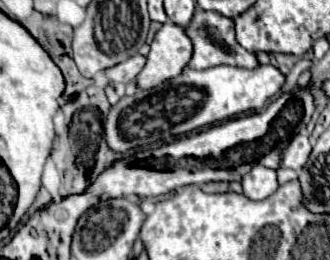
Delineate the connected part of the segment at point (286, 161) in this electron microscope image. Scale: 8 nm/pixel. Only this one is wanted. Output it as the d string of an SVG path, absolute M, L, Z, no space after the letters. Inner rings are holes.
M297 134L291 138L289 146L281 152L281 166L283 168L293 168L301 170L311 154L311 144L309 144L309 134Z

